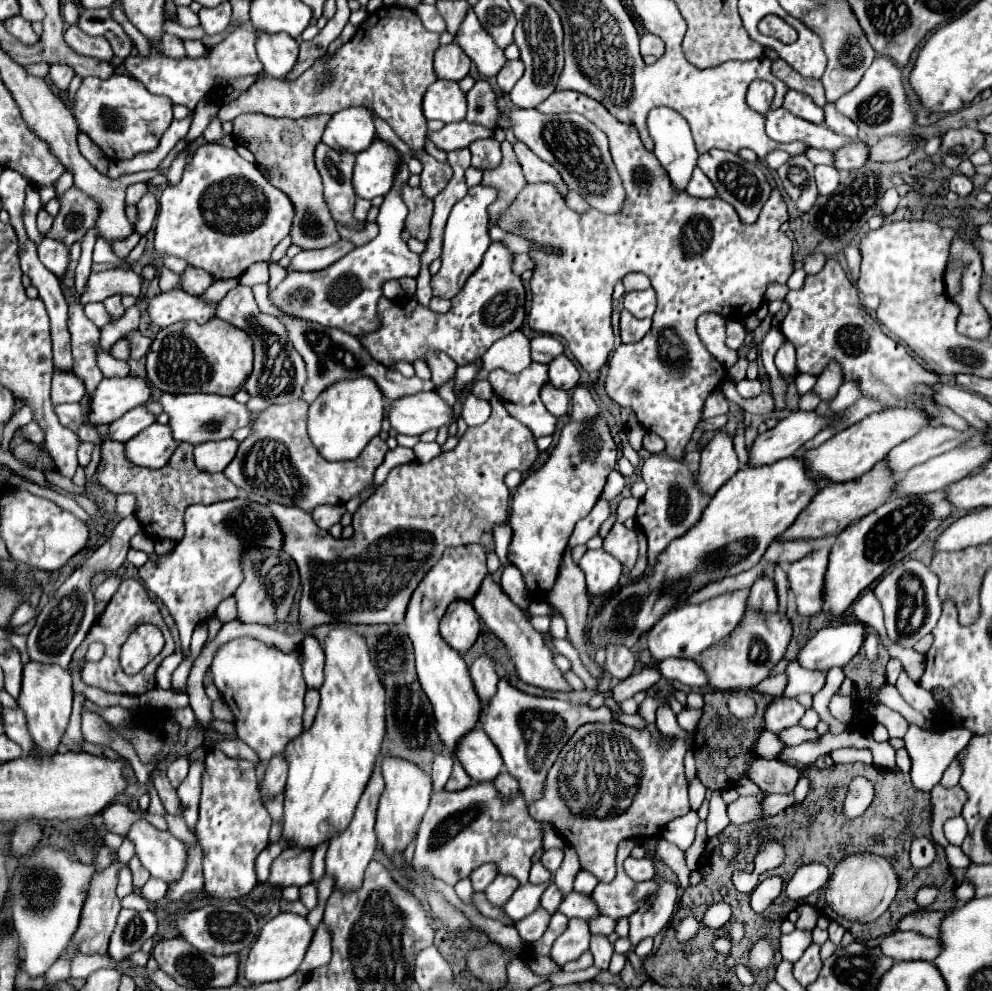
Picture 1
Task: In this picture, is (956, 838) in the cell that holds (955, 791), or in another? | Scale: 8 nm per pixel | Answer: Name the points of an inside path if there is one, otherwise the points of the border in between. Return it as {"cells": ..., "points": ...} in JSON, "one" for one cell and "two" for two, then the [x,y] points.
{"cells":"two","points":[[949,844],[948,839],[943,835],[944,822],[946,820],[949,820],[951,817],[961,815]]}

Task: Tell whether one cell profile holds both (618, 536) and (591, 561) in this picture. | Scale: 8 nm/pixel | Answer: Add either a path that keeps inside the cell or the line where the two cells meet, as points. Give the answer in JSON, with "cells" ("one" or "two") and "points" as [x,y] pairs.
{"cells":"two","points":[[602,548],[606,550],[608,554],[614,556],[616,560],[619,560],[625,571]]}

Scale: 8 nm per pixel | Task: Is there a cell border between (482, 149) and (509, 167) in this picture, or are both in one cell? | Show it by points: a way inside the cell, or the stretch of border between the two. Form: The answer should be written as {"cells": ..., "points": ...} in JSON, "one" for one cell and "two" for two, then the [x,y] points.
{"cells":"two","points":[[483,171],[491,170],[492,168],[496,168],[496,166],[500,165],[500,162],[502,161],[501,143]]}

